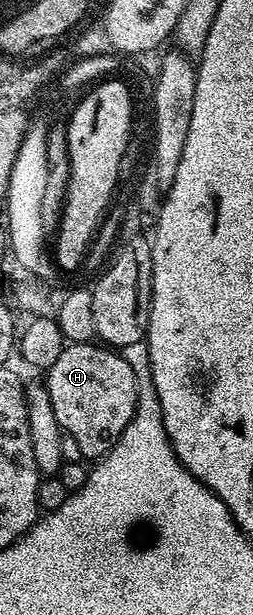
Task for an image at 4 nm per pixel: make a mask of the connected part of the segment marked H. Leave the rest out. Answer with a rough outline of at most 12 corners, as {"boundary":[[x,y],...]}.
{"boundary":[[68,343],[45,376],[62,431],[105,456],[139,401],[133,366]]}

